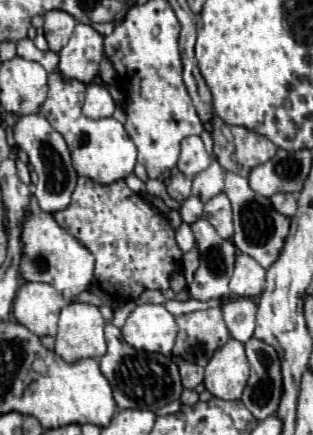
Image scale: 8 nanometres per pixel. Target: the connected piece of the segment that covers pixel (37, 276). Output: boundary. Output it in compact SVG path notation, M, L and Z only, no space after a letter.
M31 197L31 211L23 221L23 259L21 259L21 277L25 281L43 281L53 285L65 301L71 301L79 293L87 291L93 279L93 255L69 235L63 227L59 227L53 215L43 213L37 207L37 201Z

